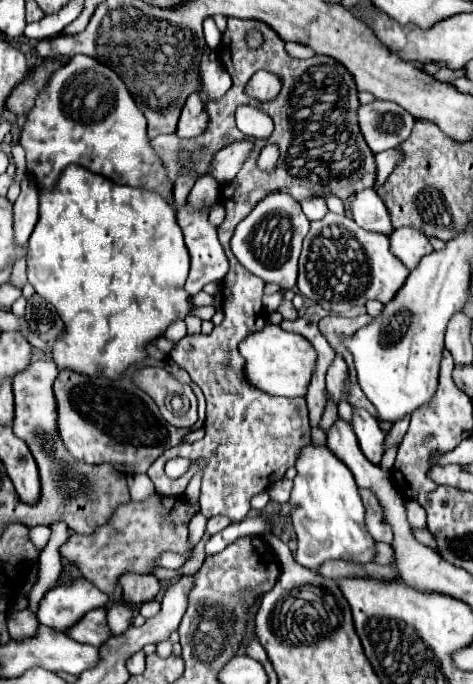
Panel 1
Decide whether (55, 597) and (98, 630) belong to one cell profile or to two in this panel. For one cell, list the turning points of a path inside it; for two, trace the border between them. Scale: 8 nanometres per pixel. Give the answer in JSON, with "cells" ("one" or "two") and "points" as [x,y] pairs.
{"cells":"two","points":[[67,633],[70,631],[70,628],[72,628],[72,626],[75,626],[80,620],[82,620],[82,618],[88,612],[104,607]]}

